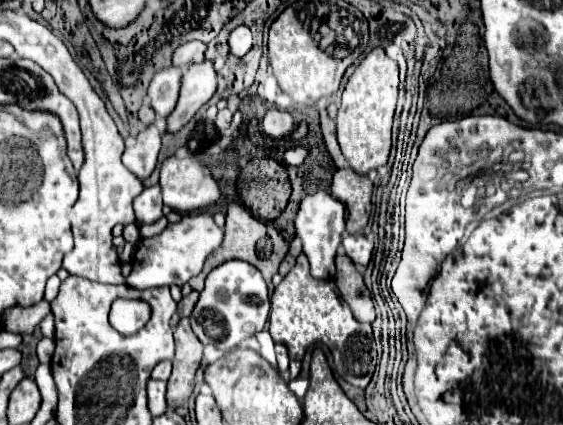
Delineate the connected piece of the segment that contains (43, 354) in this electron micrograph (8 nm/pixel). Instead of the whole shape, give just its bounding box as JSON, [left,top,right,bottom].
[38,337,54,363]

